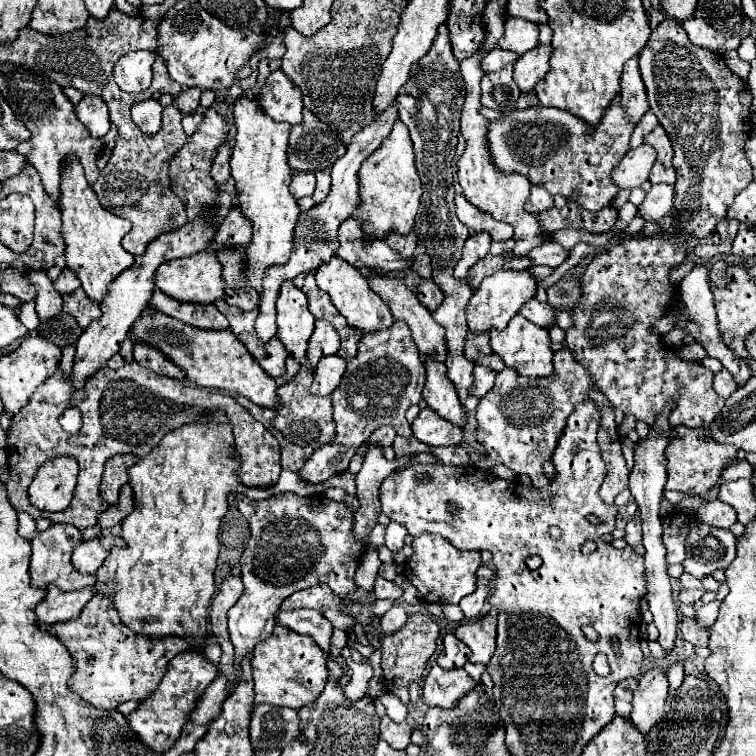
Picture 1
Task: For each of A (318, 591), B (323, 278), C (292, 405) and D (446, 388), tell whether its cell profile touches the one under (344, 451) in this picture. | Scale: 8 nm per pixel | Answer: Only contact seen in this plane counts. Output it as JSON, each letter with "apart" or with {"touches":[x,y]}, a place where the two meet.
{"A":"apart","B":{"touches":[379,329]},"C":{"touches":[333,422]},"D":{"touches":[424,380]}}

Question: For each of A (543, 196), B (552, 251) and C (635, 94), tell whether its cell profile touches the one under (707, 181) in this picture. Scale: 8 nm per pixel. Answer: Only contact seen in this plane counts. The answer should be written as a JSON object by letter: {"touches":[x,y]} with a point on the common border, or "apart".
{"A":"apart","B":"apart","C":{"touches":[643,83]}}

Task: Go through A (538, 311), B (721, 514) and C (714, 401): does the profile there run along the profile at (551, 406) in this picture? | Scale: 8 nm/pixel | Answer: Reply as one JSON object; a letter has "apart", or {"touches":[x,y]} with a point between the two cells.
{"A":"apart","B":"apart","C":{"touches":[581,364]}}

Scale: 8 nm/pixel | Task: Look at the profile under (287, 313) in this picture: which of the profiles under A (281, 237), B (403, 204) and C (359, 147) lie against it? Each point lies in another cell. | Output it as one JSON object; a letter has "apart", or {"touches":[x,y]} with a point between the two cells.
{"A":"apart","B":"apart","C":{"touches":[276,306]}}

